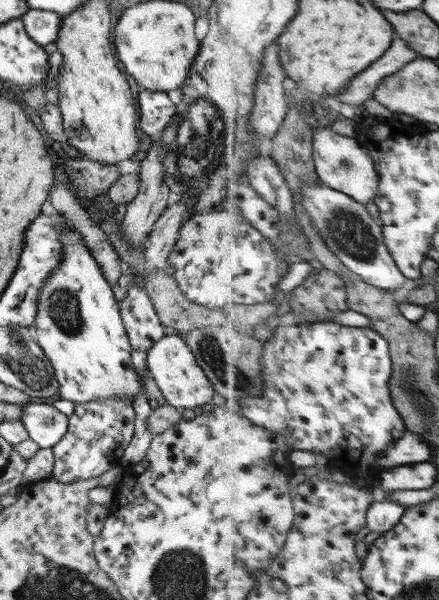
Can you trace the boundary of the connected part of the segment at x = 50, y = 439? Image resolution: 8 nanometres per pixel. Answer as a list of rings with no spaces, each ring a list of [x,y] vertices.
[[[28,403],[22,405],[19,421],[24,425],[24,429],[26,429],[26,433],[28,433],[28,438],[36,442],[38,448],[45,449],[52,448],[52,446],[64,436],[66,424],[68,424],[68,417],[56,410],[52,405],[45,403]]]

